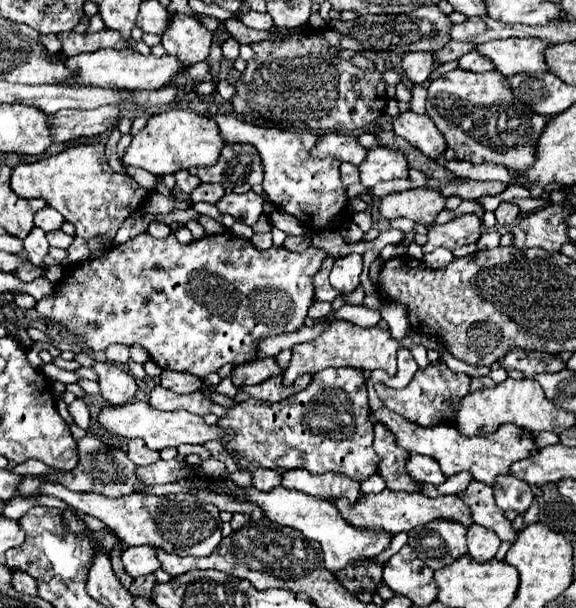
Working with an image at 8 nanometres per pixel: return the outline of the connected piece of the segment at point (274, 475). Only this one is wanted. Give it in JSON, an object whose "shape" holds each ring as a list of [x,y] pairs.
{"shape":[[[259,468],[259,472],[253,474],[253,486],[257,490],[263,490],[263,492],[271,492],[273,488],[281,486],[281,482],[283,482],[283,476],[277,470]]]}

